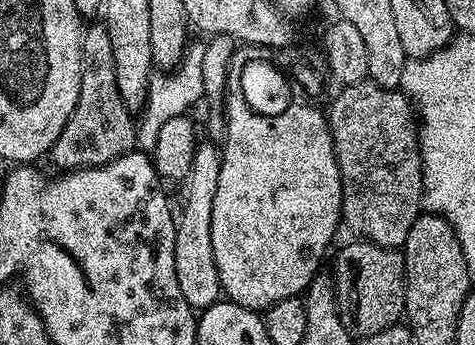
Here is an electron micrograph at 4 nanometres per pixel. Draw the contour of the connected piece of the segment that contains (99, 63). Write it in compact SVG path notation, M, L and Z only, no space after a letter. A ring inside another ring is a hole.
M94 20L82 31L80 40L80 96L64 132L52 144L48 155L51 167L59 171L83 170L86 166L103 166L130 153L136 146L136 118L126 107L116 88L116 59L112 39L105 21Z

